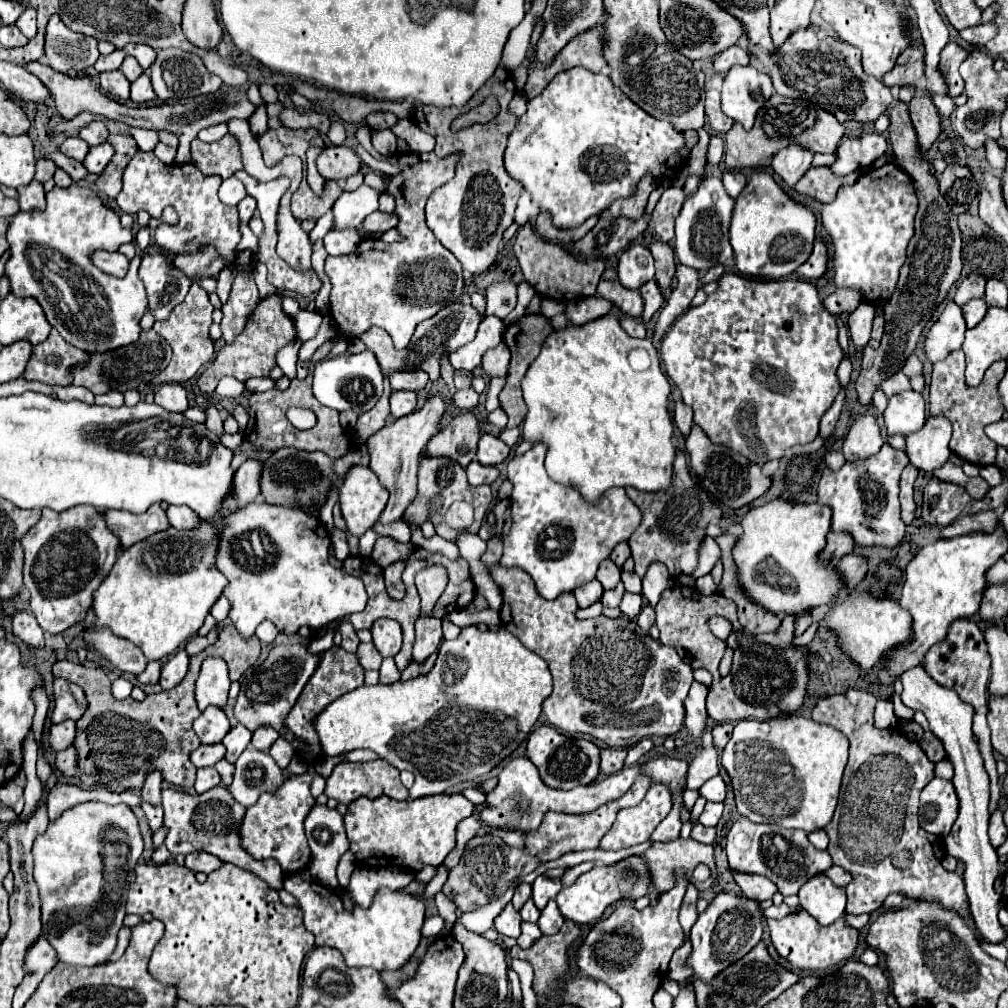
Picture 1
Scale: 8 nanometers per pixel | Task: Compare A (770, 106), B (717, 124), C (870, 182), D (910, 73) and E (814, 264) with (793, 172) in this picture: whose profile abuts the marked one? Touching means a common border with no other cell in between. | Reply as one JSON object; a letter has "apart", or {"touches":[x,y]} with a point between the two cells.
{"A":{"touches":[789,144]},"B":"apart","C":"apart","D":"apart","E":"apart"}

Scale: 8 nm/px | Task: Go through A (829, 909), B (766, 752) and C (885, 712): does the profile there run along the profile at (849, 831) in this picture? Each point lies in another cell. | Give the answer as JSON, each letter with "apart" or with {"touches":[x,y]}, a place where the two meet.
{"A":{"touches":[845,900]},"B":{"touches":[846,763]},"C":{"touches":[884,729]}}

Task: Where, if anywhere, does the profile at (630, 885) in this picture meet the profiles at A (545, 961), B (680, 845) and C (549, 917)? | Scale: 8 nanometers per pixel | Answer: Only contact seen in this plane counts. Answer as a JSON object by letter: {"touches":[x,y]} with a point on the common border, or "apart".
{"A":{"touches":[573,921]},"B":{"touches":[647,870]},"C":{"touches":[558,909]}}

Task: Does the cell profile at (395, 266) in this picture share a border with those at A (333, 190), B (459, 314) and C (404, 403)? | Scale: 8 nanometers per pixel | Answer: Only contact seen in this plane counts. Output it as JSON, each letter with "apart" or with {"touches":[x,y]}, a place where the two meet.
{"A":"apart","B":{"touches":[413,330]},"C":"apart"}

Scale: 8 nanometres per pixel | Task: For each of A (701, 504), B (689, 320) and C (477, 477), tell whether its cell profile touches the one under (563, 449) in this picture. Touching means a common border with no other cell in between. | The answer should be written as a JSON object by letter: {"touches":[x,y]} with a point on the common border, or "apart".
{"A":{"touches":[660,489]},"B":{"touches":[662,369]},"C":"apart"}

